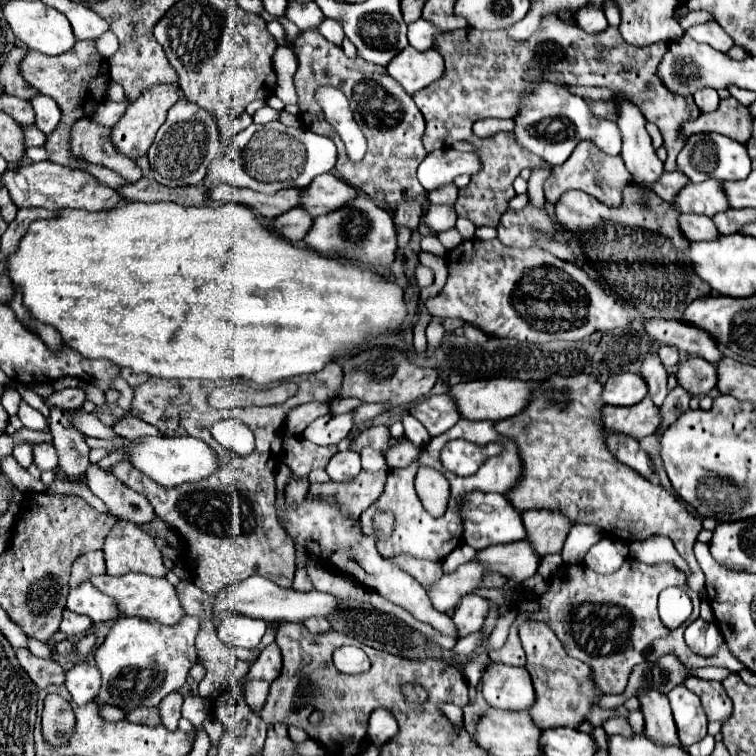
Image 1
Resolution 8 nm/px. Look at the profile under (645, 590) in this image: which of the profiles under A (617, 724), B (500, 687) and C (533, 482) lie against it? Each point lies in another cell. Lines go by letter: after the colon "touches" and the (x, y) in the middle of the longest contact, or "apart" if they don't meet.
A: apart
B: touches (506, 663)
C: touches (691, 588)

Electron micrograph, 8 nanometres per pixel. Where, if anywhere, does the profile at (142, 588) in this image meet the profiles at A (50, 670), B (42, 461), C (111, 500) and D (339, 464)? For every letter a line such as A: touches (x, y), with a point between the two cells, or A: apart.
A: apart
B: apart
C: apart
D: apart

